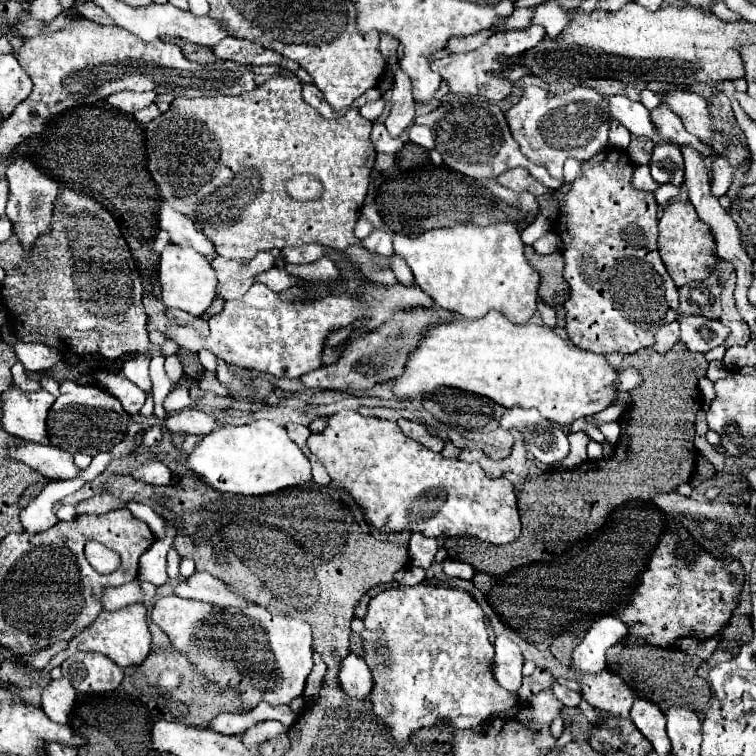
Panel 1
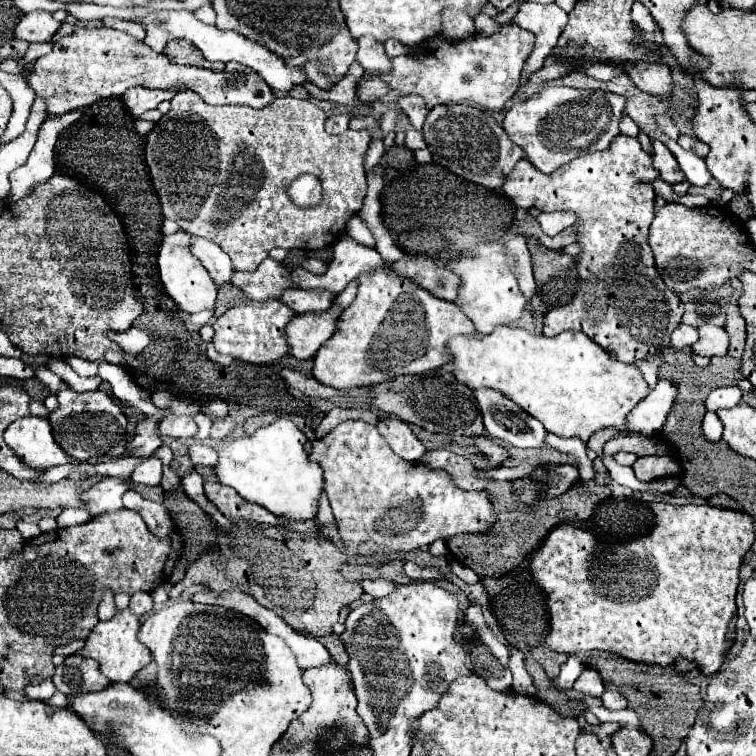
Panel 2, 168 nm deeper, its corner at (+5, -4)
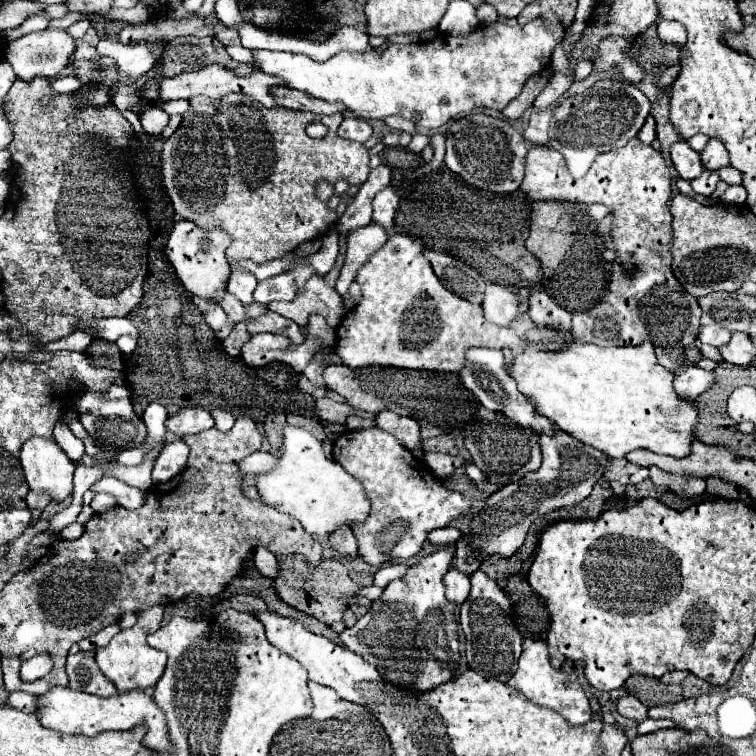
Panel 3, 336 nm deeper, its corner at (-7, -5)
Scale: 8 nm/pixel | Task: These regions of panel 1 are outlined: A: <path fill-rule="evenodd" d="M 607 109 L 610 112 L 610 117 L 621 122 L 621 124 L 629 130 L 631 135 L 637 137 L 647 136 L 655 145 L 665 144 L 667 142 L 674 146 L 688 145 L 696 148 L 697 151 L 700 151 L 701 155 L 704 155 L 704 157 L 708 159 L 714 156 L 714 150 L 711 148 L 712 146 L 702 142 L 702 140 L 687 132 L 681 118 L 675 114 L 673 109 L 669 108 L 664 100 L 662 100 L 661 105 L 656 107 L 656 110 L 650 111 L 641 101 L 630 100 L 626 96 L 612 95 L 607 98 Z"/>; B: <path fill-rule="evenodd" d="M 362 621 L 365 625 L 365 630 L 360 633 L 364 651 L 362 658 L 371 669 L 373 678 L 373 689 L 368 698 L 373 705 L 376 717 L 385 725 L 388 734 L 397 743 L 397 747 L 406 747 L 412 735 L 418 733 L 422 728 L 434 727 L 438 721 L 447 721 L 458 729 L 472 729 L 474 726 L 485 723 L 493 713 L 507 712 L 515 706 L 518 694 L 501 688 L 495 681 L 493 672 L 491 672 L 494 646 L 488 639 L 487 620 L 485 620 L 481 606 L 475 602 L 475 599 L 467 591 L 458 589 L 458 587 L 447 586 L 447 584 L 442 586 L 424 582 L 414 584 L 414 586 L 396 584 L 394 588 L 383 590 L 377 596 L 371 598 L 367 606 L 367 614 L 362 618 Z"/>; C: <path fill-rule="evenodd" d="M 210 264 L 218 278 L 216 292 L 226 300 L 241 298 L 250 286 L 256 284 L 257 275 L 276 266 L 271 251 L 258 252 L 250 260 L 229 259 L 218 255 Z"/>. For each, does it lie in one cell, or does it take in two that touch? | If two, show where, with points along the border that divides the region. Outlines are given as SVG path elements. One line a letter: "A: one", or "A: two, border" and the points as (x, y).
A: two, border (651, 111), (650, 117), (657, 130), (667, 139), (673, 140), (678, 145)
B: one
C: one

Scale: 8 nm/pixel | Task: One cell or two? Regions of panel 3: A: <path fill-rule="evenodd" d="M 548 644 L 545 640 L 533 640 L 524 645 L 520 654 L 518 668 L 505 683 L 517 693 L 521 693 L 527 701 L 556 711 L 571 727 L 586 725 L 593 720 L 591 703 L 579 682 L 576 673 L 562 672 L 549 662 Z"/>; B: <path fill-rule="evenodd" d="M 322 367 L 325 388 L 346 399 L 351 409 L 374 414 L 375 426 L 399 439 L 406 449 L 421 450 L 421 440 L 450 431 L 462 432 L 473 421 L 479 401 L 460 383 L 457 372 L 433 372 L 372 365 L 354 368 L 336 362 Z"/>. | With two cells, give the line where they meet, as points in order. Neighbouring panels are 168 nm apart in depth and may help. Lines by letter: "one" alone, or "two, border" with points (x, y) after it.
A: one
B: two, border (374, 414), (387, 409), (410, 416), (419, 425), (419, 437), (421, 439)

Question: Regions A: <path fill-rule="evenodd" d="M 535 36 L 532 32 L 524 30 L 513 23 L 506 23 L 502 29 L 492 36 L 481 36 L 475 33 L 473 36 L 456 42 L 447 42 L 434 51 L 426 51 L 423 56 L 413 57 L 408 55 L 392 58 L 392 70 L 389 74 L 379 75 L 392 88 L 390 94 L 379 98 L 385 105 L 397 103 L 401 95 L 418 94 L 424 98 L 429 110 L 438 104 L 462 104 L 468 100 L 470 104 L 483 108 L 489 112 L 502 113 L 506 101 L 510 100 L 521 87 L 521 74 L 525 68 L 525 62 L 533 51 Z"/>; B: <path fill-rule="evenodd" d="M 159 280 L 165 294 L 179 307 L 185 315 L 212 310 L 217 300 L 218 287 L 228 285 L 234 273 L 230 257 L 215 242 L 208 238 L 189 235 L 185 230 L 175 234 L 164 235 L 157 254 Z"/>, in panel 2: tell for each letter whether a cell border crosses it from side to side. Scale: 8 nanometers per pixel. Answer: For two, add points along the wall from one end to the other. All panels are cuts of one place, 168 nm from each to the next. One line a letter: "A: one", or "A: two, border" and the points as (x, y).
A: one
B: two, border (189, 235), (190, 252), (201, 263), (217, 287)

